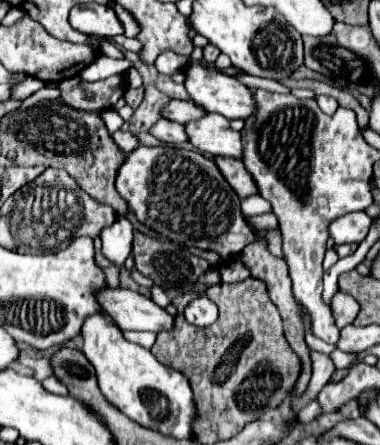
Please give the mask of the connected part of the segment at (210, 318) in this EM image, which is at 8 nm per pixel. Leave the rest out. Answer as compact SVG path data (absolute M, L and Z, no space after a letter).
M200 296L196 300L192 300L186 310L184 310L184 318L194 324L194 326L200 326L200 328L206 328L206 326L212 326L218 318L218 308L216 304L208 298L208 296Z

